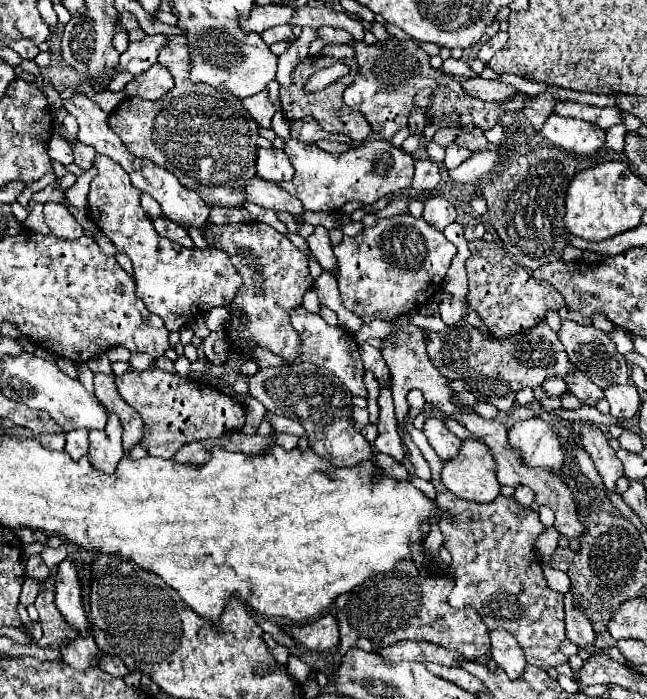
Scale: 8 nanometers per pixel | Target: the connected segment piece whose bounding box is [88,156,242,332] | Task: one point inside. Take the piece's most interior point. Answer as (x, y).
(177, 283)

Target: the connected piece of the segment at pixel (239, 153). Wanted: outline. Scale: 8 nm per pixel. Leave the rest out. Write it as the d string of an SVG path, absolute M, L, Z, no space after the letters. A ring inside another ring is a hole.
M170 36L170 46L158 56L158 62L162 62L164 68L170 70L174 76L174 88L162 96L162 100L142 100L138 96L126 98L112 116L118 116L114 120L108 118L110 128L120 136L124 146L130 150L130 154L138 158L148 158L154 164L170 170L182 186L194 190L200 194L200 198L210 206L220 208L242 208L246 202L246 194L242 192L246 186L246 180L256 176L256 140L258 140L258 124L248 118L250 112L242 106L242 100L232 96L226 90L214 88L210 84L194 84L190 80L190 50L188 40L184 36Z

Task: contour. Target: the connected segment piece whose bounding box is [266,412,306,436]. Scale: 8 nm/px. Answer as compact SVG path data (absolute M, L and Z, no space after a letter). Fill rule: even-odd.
M272 412L266 414L266 418L272 422L272 428L276 432L284 432L284 434L296 434L296 436L304 436L304 428L296 422L296 420L290 420L290 418L282 418L282 416L276 416Z

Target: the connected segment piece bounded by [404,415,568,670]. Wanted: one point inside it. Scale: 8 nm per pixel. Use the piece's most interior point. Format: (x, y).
(496, 569)

